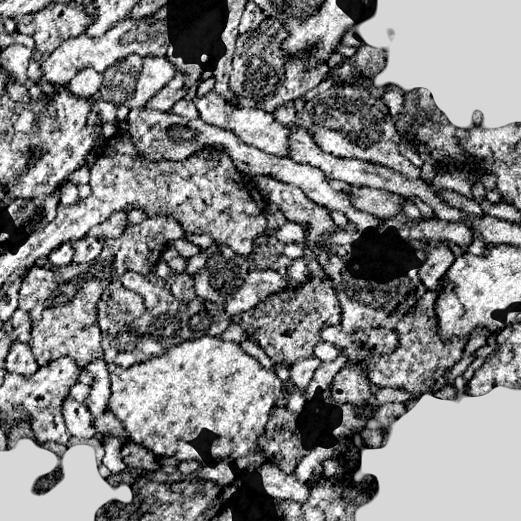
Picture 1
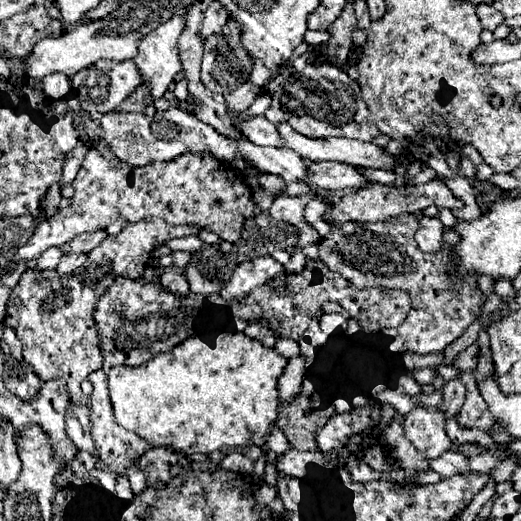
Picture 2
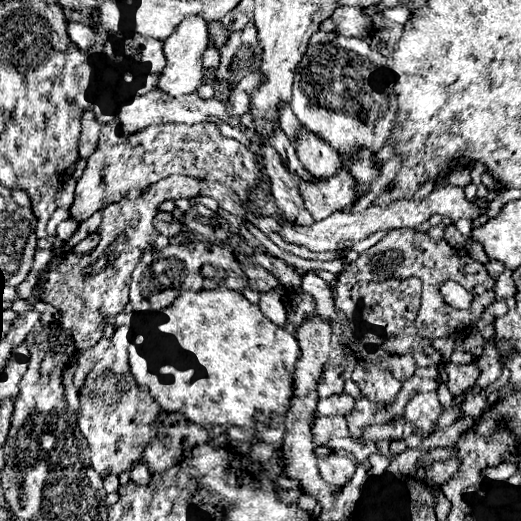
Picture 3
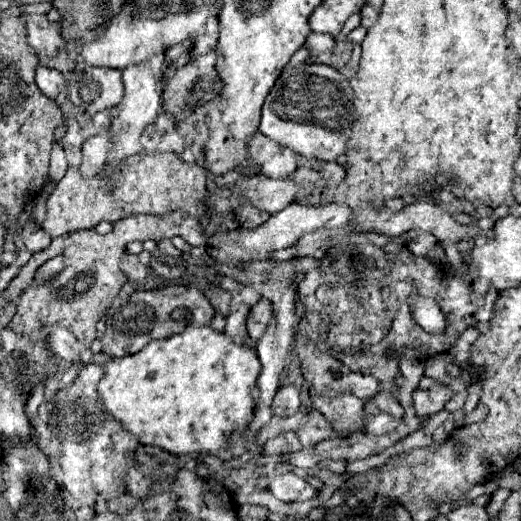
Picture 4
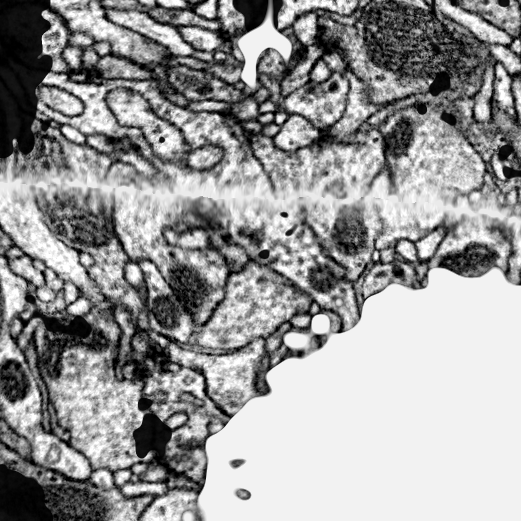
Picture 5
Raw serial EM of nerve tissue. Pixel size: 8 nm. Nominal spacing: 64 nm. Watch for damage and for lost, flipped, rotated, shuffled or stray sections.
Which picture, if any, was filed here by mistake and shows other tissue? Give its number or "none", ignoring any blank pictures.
5

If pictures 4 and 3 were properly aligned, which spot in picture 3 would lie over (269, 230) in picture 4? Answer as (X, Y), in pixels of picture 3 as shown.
(312, 233)

